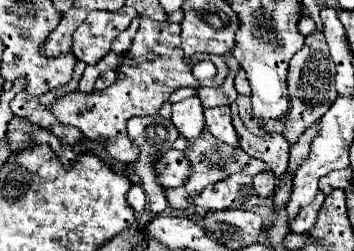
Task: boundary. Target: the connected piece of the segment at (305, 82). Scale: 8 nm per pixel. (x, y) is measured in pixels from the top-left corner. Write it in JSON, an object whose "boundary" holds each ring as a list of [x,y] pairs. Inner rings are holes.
{"boundary":[[[312,31],[306,37],[304,47],[292,57],[290,61],[290,69],[288,69],[288,89],[290,89],[290,111],[286,119],[274,121],[274,119],[258,119],[258,117],[250,117],[250,131],[254,135],[264,135],[264,133],[280,133],[286,135],[286,141],[290,145],[294,145],[298,141],[298,137],[302,135],[304,129],[310,127],[310,123],[318,121],[334,103],[336,95],[336,87],[334,87],[334,75],[336,75],[336,67],[334,61],[330,57],[328,51],[328,43],[326,37],[320,31]]]}

